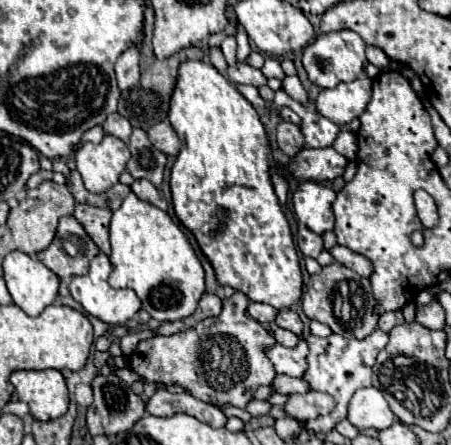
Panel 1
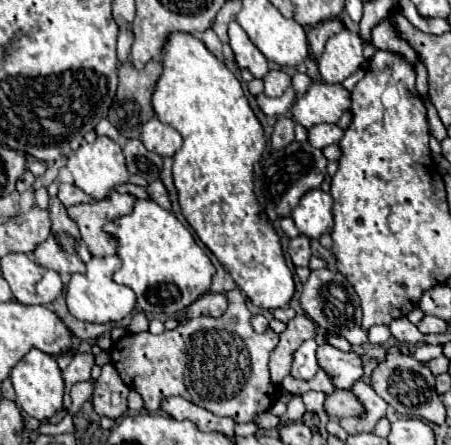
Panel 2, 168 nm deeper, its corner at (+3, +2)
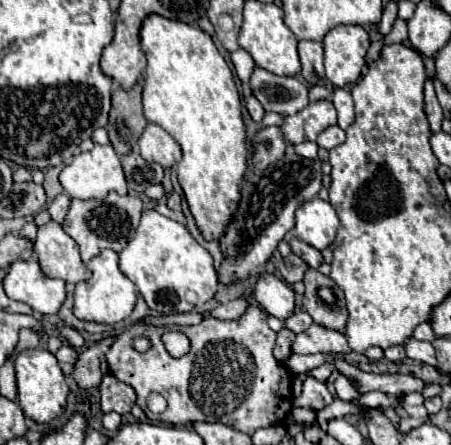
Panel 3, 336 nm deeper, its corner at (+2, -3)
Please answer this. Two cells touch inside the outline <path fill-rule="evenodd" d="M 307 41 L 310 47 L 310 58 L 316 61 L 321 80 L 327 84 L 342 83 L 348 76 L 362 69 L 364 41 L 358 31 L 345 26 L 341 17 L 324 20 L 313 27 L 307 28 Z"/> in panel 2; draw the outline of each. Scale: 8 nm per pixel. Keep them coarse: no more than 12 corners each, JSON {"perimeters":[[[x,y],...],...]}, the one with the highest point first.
{"perimeters":[[[341,17],[307,28],[310,58],[316,60],[330,36],[348,29]],[[350,27],[317,58],[321,80],[342,83],[362,69],[364,41]]]}

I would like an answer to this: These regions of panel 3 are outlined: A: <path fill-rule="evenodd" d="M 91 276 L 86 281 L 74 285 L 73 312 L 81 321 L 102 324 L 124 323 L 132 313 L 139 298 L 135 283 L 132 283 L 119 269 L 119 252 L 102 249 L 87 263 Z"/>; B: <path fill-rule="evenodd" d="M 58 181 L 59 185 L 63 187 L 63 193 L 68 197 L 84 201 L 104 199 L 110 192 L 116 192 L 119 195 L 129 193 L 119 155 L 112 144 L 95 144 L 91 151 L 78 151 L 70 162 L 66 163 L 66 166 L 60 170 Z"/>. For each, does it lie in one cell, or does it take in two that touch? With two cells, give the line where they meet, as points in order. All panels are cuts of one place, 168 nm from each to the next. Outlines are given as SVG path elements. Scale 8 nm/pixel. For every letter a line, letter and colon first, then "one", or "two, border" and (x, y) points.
A: one
B: one

